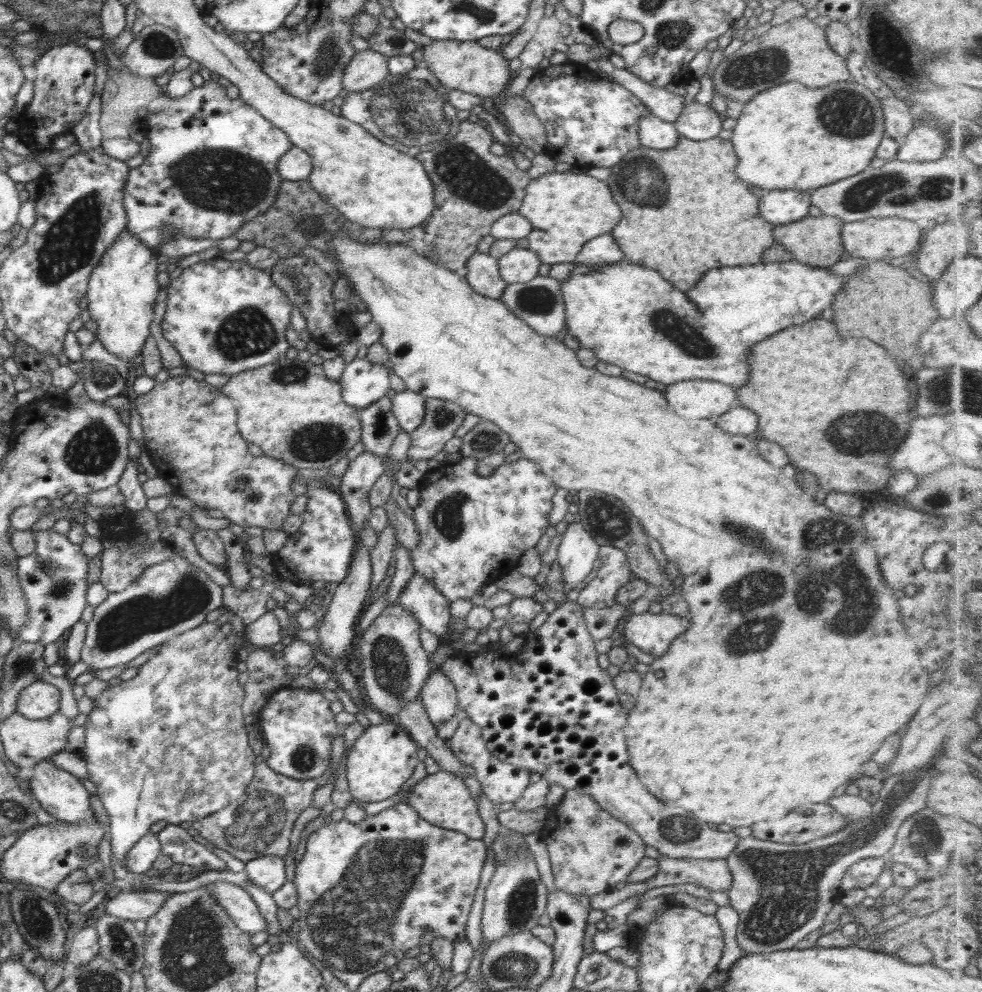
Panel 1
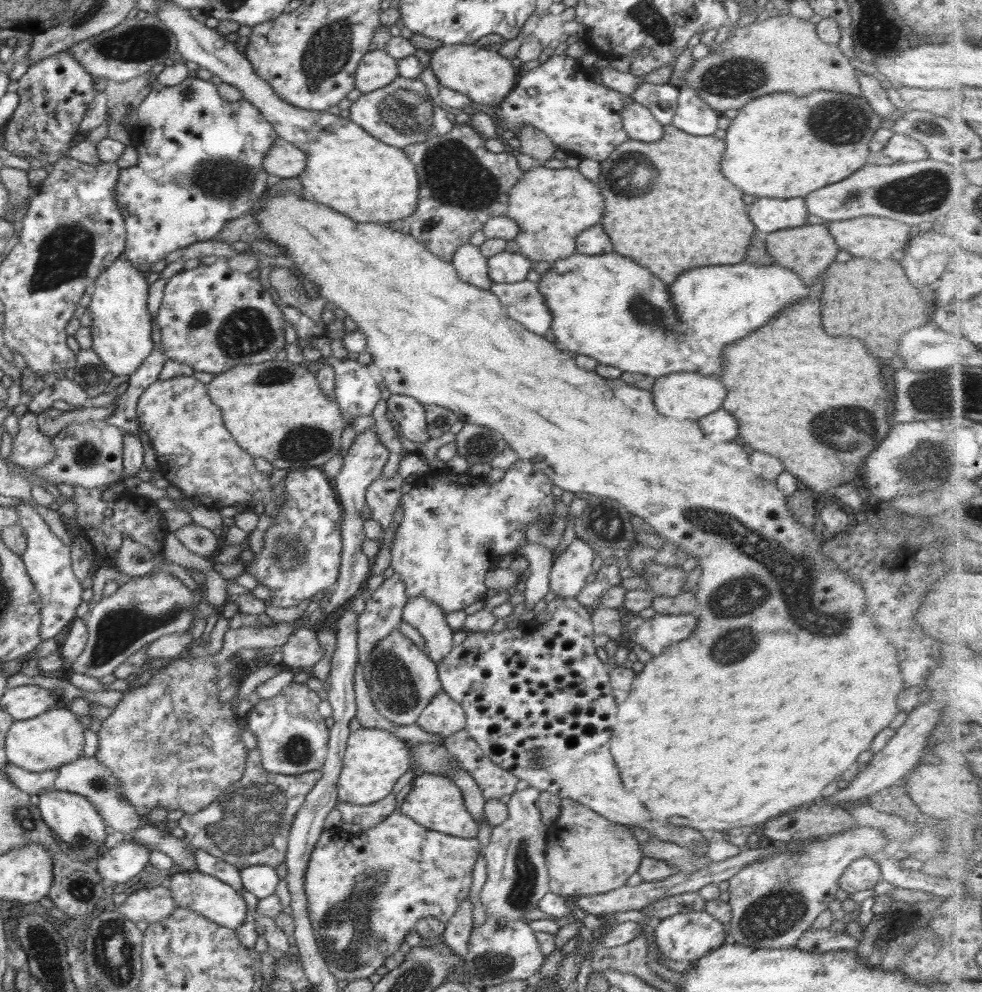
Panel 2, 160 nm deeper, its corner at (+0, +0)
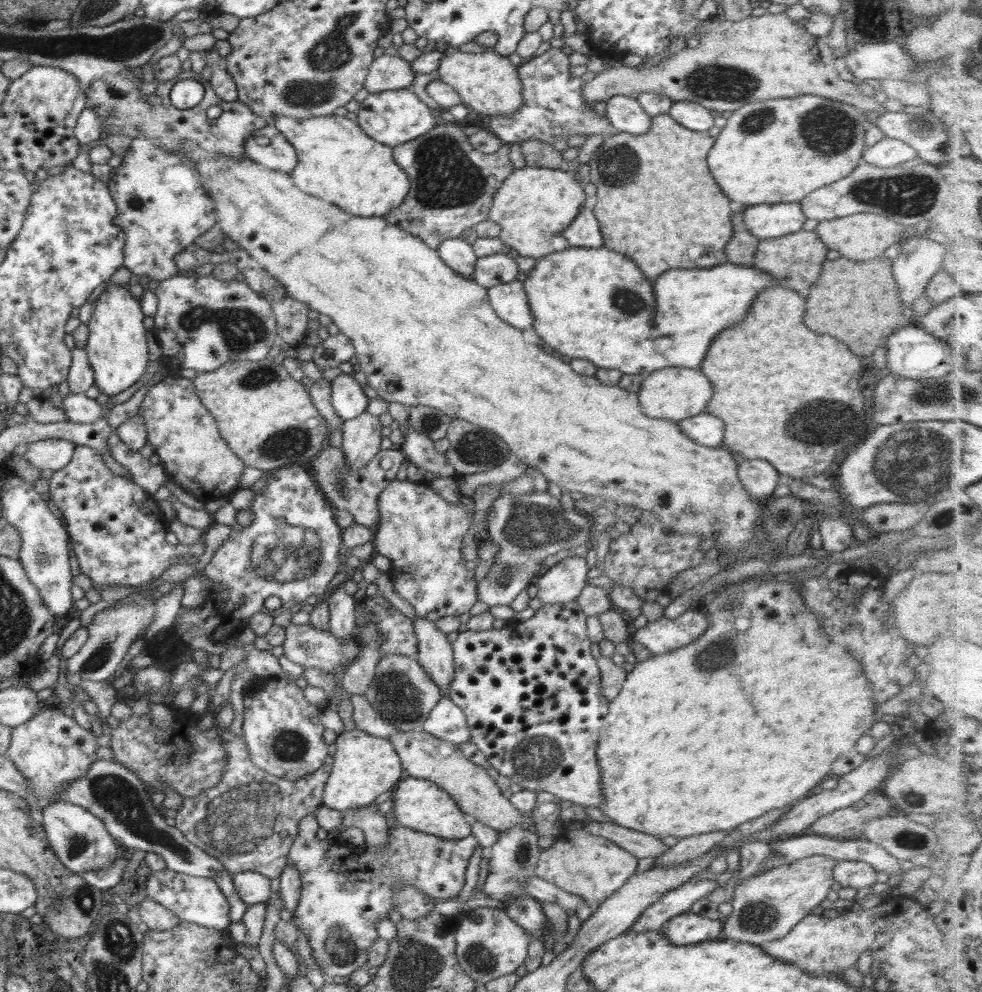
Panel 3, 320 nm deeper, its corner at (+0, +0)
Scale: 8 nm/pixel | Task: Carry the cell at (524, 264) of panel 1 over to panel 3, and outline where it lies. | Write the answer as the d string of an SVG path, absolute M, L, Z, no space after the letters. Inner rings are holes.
M501 252L478 257L472 279L485 289L489 289L497 284L506 284L516 280L519 271L518 263Z

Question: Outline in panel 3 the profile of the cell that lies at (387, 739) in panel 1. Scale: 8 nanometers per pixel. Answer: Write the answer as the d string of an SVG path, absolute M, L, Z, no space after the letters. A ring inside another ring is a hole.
M354 729L338 735L335 744L336 753L329 759L331 771L321 798L321 804L332 810L346 811L366 806L380 794L393 790L405 777L401 758L387 739Z

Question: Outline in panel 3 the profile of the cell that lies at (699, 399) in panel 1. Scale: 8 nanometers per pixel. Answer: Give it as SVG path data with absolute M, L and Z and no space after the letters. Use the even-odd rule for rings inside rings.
M664 367L644 376L638 399L642 412L650 418L664 418L674 422L704 412L706 405L714 398L712 383L698 368Z

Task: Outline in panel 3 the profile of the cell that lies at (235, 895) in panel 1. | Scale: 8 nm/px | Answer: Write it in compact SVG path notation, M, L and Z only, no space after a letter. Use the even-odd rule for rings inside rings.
M168 867L151 873L146 882L145 896L171 910L181 921L194 922L219 932L227 930L232 923L229 902L214 879L179 874Z

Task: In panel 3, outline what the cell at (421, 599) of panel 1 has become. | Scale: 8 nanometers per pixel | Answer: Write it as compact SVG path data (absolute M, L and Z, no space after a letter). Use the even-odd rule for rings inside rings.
M416 616L412 620L418 640L418 653L415 658L430 675L434 684L440 687L443 696L448 693L454 681L453 649L448 636L428 618Z

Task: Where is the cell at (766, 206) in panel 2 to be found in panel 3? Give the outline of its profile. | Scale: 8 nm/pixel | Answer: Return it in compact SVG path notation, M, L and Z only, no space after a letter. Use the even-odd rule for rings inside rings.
M799 202L756 204L744 208L743 215L746 228L758 239L798 232L807 219Z

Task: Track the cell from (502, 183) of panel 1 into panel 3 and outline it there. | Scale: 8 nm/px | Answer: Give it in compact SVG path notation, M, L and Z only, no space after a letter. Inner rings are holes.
M444 122L414 140L392 147L394 161L402 168L402 171L408 174L410 192L406 194L402 205L389 210L382 216L383 219L422 239L422 242L425 242L429 248L438 250L437 246L442 241L458 238L464 230L473 228L479 222L489 218L494 196L515 169L509 160L509 147L509 144L504 144L498 152L484 154L470 145L470 138L465 136L458 125Z

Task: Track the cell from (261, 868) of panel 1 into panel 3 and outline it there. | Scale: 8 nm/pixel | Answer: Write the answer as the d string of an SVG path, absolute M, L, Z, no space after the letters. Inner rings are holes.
M237 872L232 875L234 889L248 905L266 903L271 894L271 880L259 872Z

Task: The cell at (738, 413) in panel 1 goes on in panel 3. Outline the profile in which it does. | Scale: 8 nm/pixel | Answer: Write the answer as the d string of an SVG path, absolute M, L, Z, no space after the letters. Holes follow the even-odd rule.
M702 412L677 423L690 440L702 446L722 446L725 428L724 423L717 416Z

